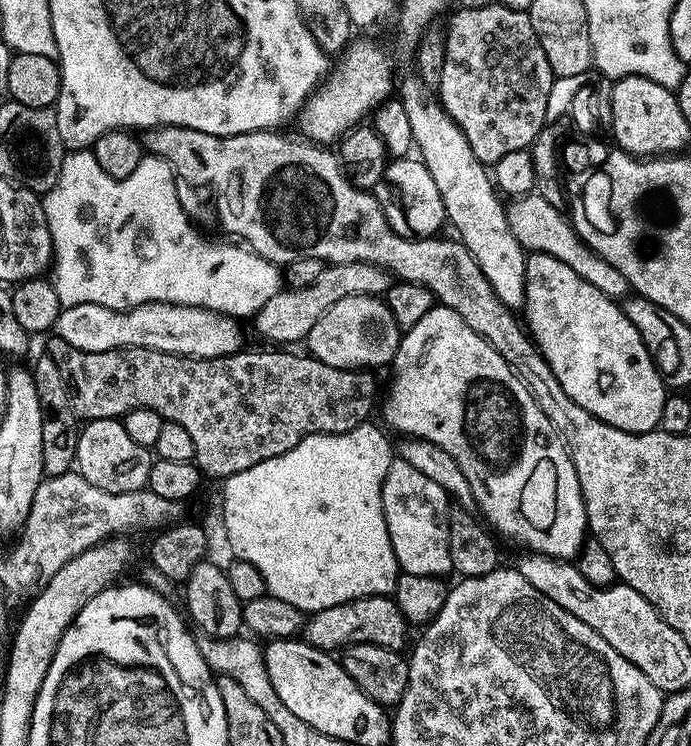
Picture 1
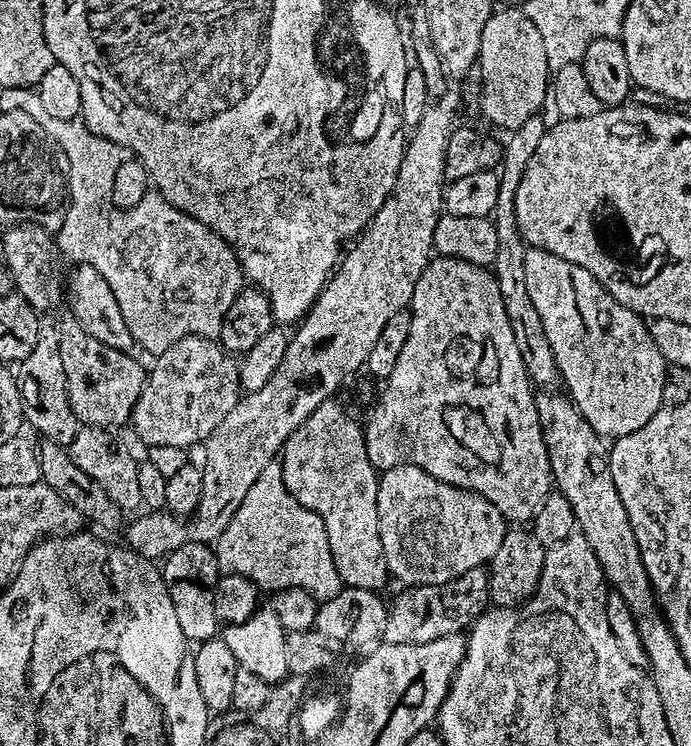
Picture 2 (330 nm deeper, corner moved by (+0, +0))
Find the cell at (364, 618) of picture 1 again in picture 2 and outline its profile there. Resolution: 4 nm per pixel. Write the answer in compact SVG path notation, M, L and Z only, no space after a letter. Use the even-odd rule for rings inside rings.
M487 567L466 570L458 578L441 584L413 584L405 587L388 604L386 630L382 640L386 644L417 644L446 638L446 634L464 632L489 607Z

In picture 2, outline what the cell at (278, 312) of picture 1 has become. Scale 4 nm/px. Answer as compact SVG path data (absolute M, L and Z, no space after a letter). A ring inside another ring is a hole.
M187 336L178 338L170 350L159 353L156 360L146 372L144 389L138 398L138 402L132 411L130 428L136 431L138 439L144 446L182 446L183 448L195 449L195 444L203 445L210 434L234 410L234 406L240 400L242 389L240 386L240 365L237 357L232 357L229 349L223 348L211 336Z

